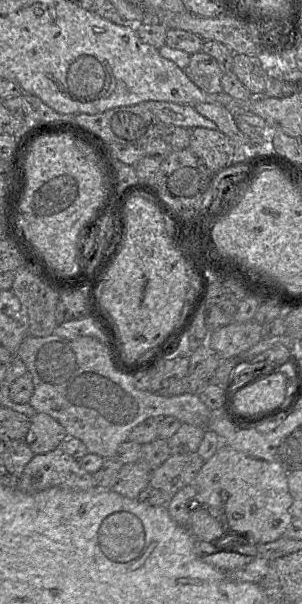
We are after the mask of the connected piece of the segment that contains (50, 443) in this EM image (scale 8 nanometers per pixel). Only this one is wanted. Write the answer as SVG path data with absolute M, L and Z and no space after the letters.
M37 413L30 418L30 428L24 439L34 455L44 454L56 449L69 438L65 428L45 413Z

